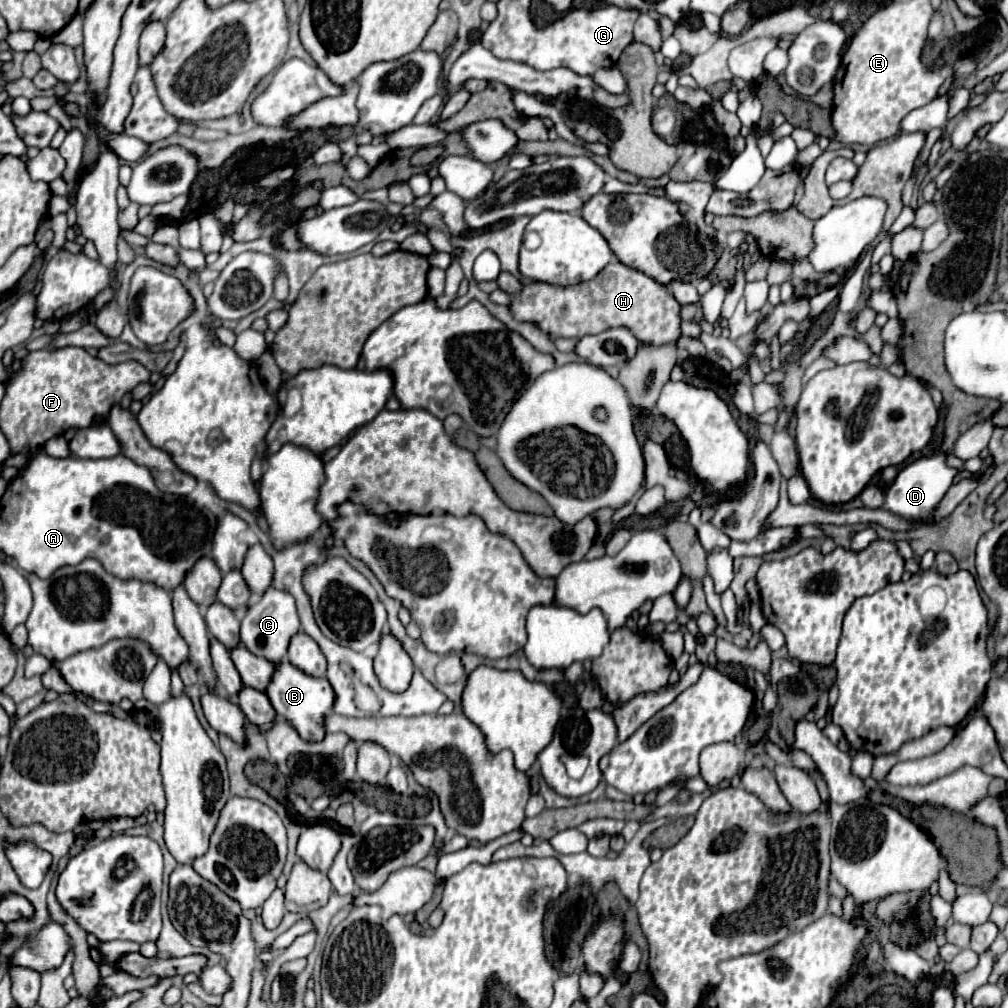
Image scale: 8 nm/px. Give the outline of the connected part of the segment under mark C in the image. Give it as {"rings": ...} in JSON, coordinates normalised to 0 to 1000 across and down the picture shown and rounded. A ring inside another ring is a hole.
{"rings":[[[267,583],[261,593],[251,599],[243,613],[239,615],[239,637],[243,643],[247,643],[247,647],[251,647],[253,651],[261,651],[269,657],[277,657],[285,651],[285,643],[287,643],[287,635],[297,627],[297,611],[295,611],[295,603],[293,603],[293,595],[287,587],[279,587],[275,583]]]}

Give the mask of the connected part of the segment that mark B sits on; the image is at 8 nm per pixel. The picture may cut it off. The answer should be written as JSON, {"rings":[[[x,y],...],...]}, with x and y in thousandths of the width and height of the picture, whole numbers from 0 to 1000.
{"rings":[[[277,657],[275,665],[273,665],[273,671],[271,671],[269,679],[265,681],[265,690],[271,698],[271,702],[275,704],[275,708],[287,720],[291,720],[293,726],[301,734],[318,736],[322,732],[320,712],[322,712],[324,706],[330,704],[330,698],[332,698],[332,687],[330,687],[330,683],[326,683],[326,675],[305,671],[303,667],[295,665],[287,657]]]}

